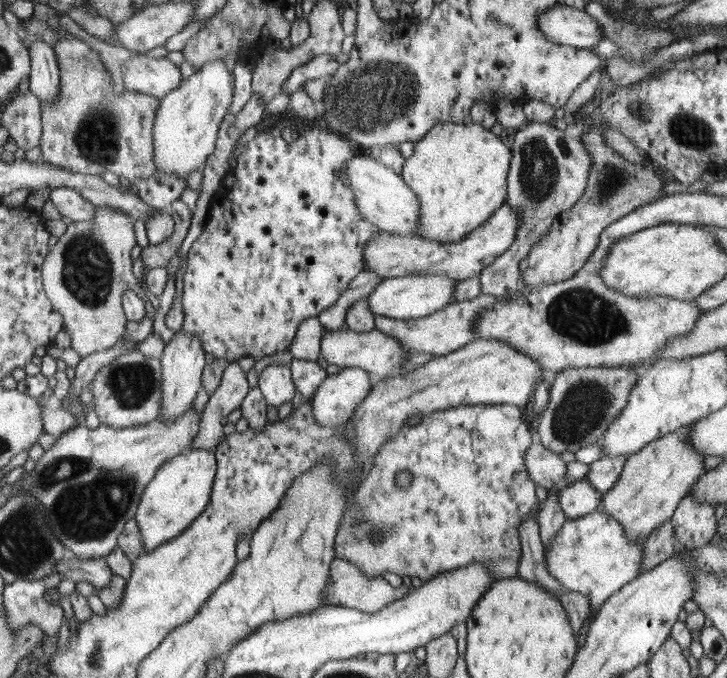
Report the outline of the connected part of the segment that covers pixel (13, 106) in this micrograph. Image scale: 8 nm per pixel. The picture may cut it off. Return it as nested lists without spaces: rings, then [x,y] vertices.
[[[30,90],[24,94],[17,92],[3,107],[1,124],[8,130],[18,148],[30,150],[42,142],[43,105],[39,97]]]

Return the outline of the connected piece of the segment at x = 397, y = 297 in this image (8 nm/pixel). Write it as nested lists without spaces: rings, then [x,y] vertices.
[[[411,275],[386,278],[367,297],[369,312],[374,316],[386,316],[392,319],[408,320],[435,314],[451,303],[458,281],[446,276]]]

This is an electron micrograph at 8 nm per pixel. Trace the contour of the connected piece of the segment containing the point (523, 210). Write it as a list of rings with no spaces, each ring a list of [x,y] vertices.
[[[530,123],[511,138],[508,203],[520,213],[520,224],[511,248],[479,275],[481,295],[495,298],[510,297],[520,290],[520,261],[528,258],[530,248],[550,230],[552,221],[582,196],[592,166],[592,155],[582,145],[582,136],[566,133],[553,123]]]

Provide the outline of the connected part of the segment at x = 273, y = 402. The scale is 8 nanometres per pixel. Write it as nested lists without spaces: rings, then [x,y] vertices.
[[[270,364],[259,375],[258,387],[267,406],[280,408],[283,404],[292,403],[296,396],[296,387],[292,380],[290,366]]]

